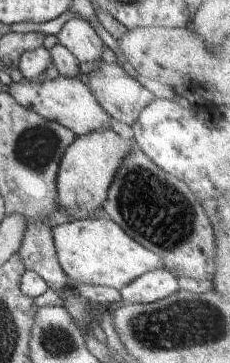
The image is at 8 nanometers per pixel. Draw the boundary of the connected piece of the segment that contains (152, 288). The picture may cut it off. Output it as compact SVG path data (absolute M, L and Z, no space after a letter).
M166 268L139 275L119 291L124 303L147 304L174 295L179 290L175 275Z

